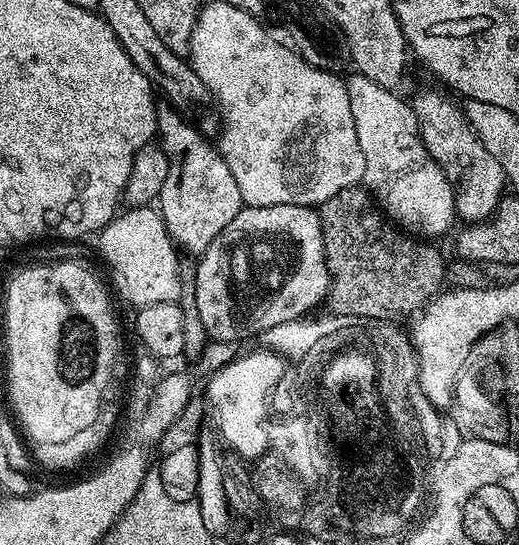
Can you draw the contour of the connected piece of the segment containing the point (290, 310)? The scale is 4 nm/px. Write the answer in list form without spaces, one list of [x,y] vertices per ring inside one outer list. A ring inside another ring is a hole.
[[[268,205],[267,207],[247,207],[243,206],[240,213],[236,213],[236,217],[224,229],[224,233],[220,233],[216,237],[216,241],[212,241],[212,245],[208,245],[208,249],[197,260],[198,272],[194,275],[194,284],[192,290],[194,292],[194,300],[196,301],[196,309],[198,316],[203,321],[204,329],[207,331],[209,338],[214,341],[221,340],[223,337],[229,336],[231,340],[243,341],[249,335],[261,336],[263,332],[272,329],[273,326],[282,325],[285,322],[301,320],[303,317],[309,316],[310,310],[317,305],[318,302],[325,300],[330,294],[330,270],[326,264],[326,250],[324,249],[324,237],[322,236],[322,221],[319,212],[312,207],[297,207],[296,205]]]

